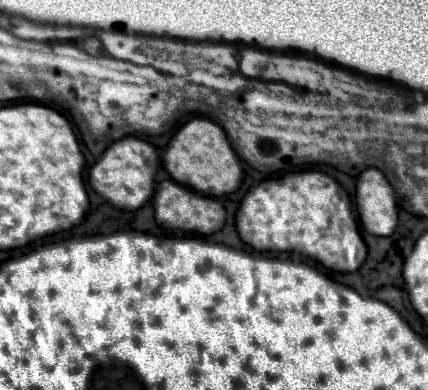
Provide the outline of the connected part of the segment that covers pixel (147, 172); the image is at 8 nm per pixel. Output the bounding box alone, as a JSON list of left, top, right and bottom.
[89,136,159,210]

